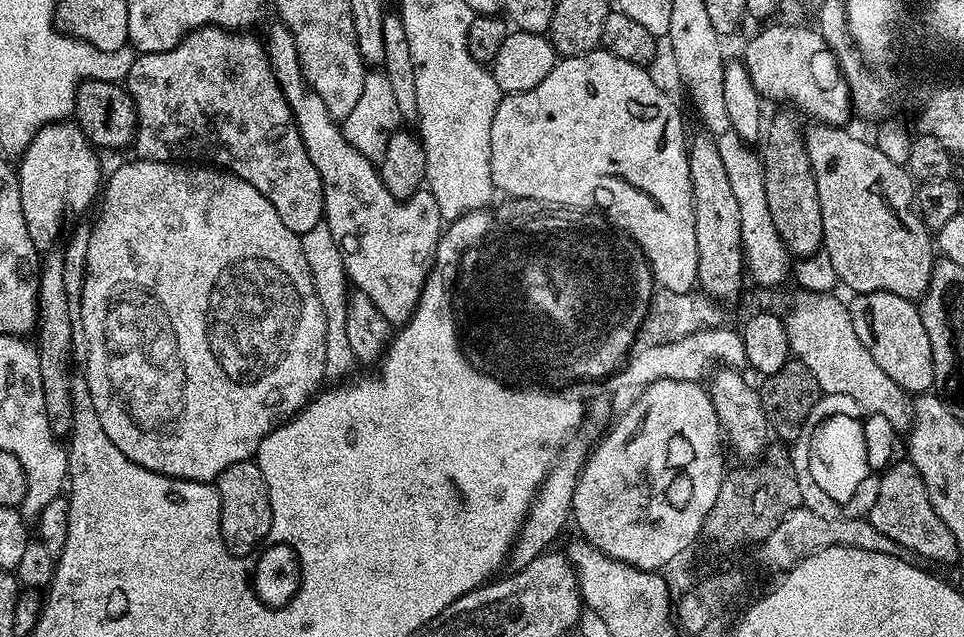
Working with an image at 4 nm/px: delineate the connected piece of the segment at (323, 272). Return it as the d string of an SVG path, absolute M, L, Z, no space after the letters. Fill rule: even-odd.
M322 222L317 228L310 230L303 236L302 243L320 305L324 307L324 315L328 317L328 337L326 338L328 372L331 375L340 376L351 364L354 364L354 357L346 336L346 310L350 281L344 270L344 259L334 242L334 234L330 234L327 223Z

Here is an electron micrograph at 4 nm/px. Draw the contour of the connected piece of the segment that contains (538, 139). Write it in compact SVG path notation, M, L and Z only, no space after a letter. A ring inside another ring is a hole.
M602 46L581 56L563 57L552 67L550 74L546 74L546 78L538 82L536 88L525 92L513 92L501 99L494 114L494 122L490 126L490 174L493 176L494 188L501 193L504 191L503 195L508 198L538 198L564 210L602 210L603 215L607 216L615 227L631 236L636 245L644 251L644 256L652 268L655 283L659 287L675 290L678 294L693 291L697 287L698 242L694 234L694 206L688 161L689 137L684 136L684 120L670 96L651 80L647 67L626 62L626 58L618 58Z

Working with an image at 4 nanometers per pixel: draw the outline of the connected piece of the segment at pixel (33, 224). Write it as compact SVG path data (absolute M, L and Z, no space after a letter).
M57 122L40 128L30 146L26 146L26 150L20 153L15 170L20 183L22 214L26 218L26 228L30 230L30 238L37 250L47 250L59 241L56 239L64 228L64 211L68 204L88 204L92 199L97 199L102 188L100 164L102 165L102 160L97 149L85 138L84 131L75 122Z

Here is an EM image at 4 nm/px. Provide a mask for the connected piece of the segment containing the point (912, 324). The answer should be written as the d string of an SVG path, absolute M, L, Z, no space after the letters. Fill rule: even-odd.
M862 292L851 297L848 313L854 322L858 342L870 350L870 358L882 366L886 374L909 394L924 394L935 385L934 358L926 326L922 326L919 307L898 294Z

